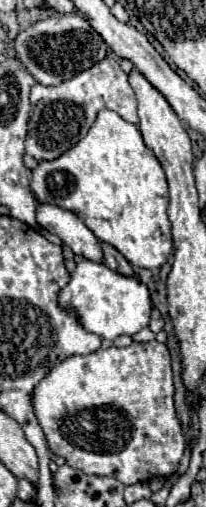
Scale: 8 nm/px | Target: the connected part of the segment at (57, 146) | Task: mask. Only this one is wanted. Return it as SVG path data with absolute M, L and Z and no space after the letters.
M107 56L103 62L83 70L81 74L65 80L57 86L35 84L31 88L31 114L29 132L25 140L25 150L35 160L55 160L79 140L85 138L87 130L93 126L99 110L115 110L123 120L137 124L137 102L127 80L127 74L119 68L117 60Z

